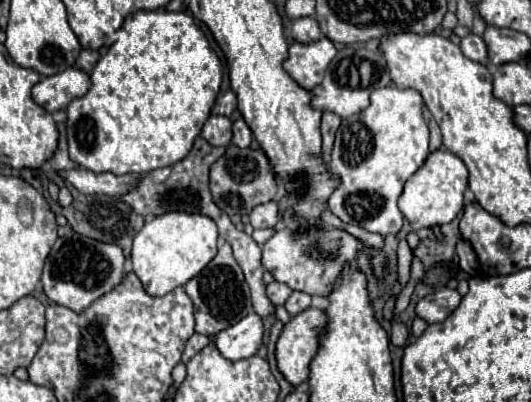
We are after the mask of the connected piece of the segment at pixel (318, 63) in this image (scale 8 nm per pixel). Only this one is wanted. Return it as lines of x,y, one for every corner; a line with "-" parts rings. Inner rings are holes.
328,38
310,44
294,42
288,50
288,60
284,62
284,70
302,88
312,90
324,78
324,72
334,56
336,56
336,46

